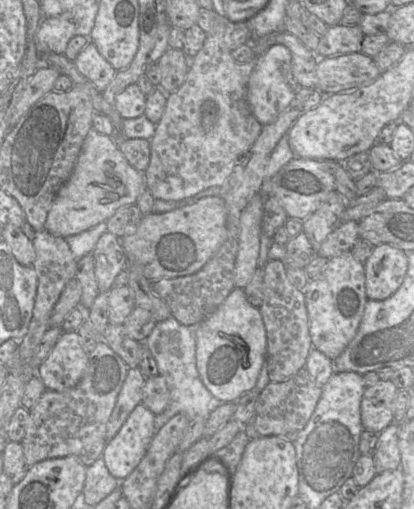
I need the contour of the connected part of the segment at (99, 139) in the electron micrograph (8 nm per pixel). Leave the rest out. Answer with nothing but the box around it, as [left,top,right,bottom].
[44,128,145,238]

